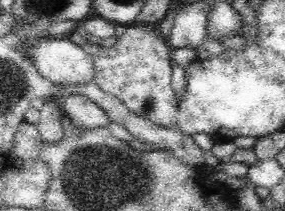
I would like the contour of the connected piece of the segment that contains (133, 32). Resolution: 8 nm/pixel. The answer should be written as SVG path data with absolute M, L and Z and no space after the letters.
M143 23L126 25L126 31L111 47L102 46L99 40L85 37L81 48L93 58L94 80L130 109L131 113L159 126L174 127L179 113L179 101L171 86L172 49L157 29Z

